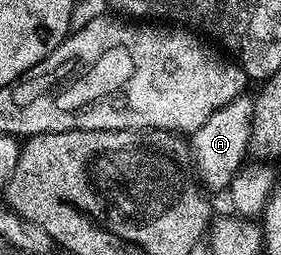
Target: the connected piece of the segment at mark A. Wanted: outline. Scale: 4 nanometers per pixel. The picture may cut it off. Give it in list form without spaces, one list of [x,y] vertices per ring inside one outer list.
[[[249,94],[237,96],[227,102],[227,106],[215,110],[215,114],[211,114],[211,118],[207,118],[207,122],[199,126],[199,130],[191,133],[191,156],[201,182],[210,193],[217,192],[220,188],[221,191],[228,189],[233,177],[246,163],[245,152],[250,151],[249,139],[253,129],[254,101],[254,97],[249,97]]]

